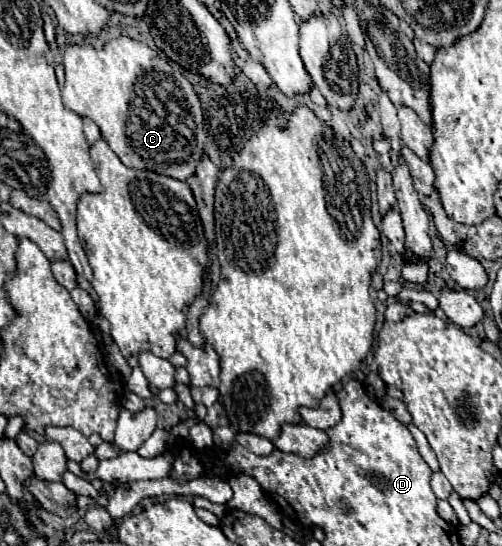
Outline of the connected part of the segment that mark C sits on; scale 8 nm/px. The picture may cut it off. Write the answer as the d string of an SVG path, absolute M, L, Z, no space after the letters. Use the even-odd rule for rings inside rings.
M118 37L104 45L102 49L68 45L64 51L64 87L62 87L62 103L66 109L78 113L80 117L92 119L110 149L118 155L118 159L132 169L148 169L178 181L186 181L194 175L196 165L204 155L204 117L198 97L182 75L182 69L176 63L166 61L160 53L152 51L146 43L134 41L130 37Z

